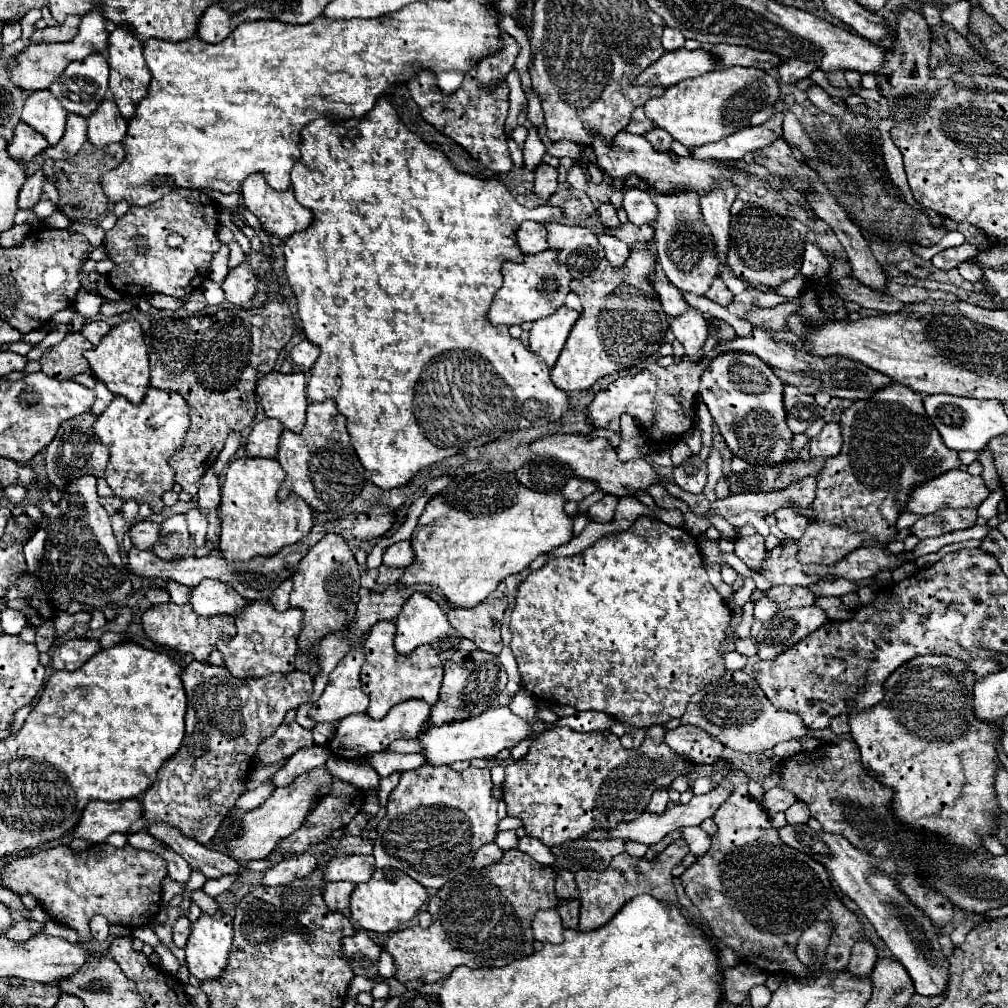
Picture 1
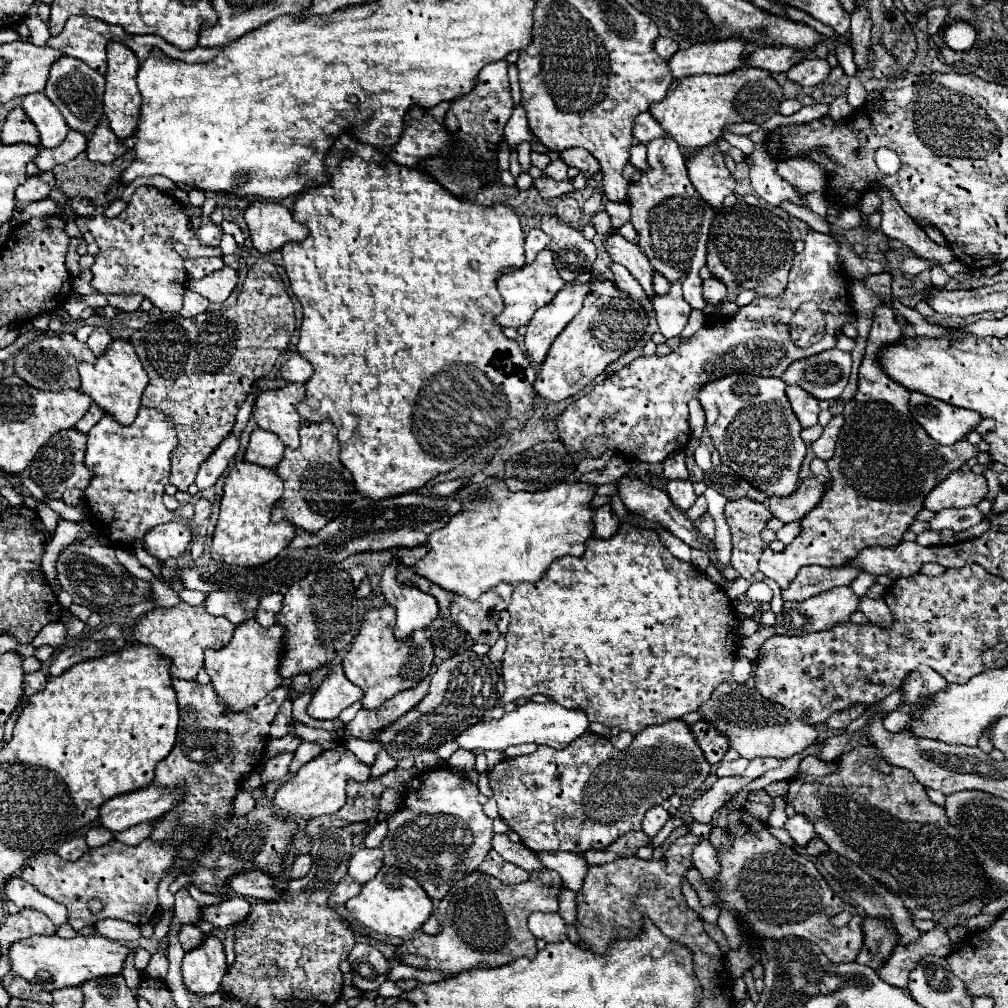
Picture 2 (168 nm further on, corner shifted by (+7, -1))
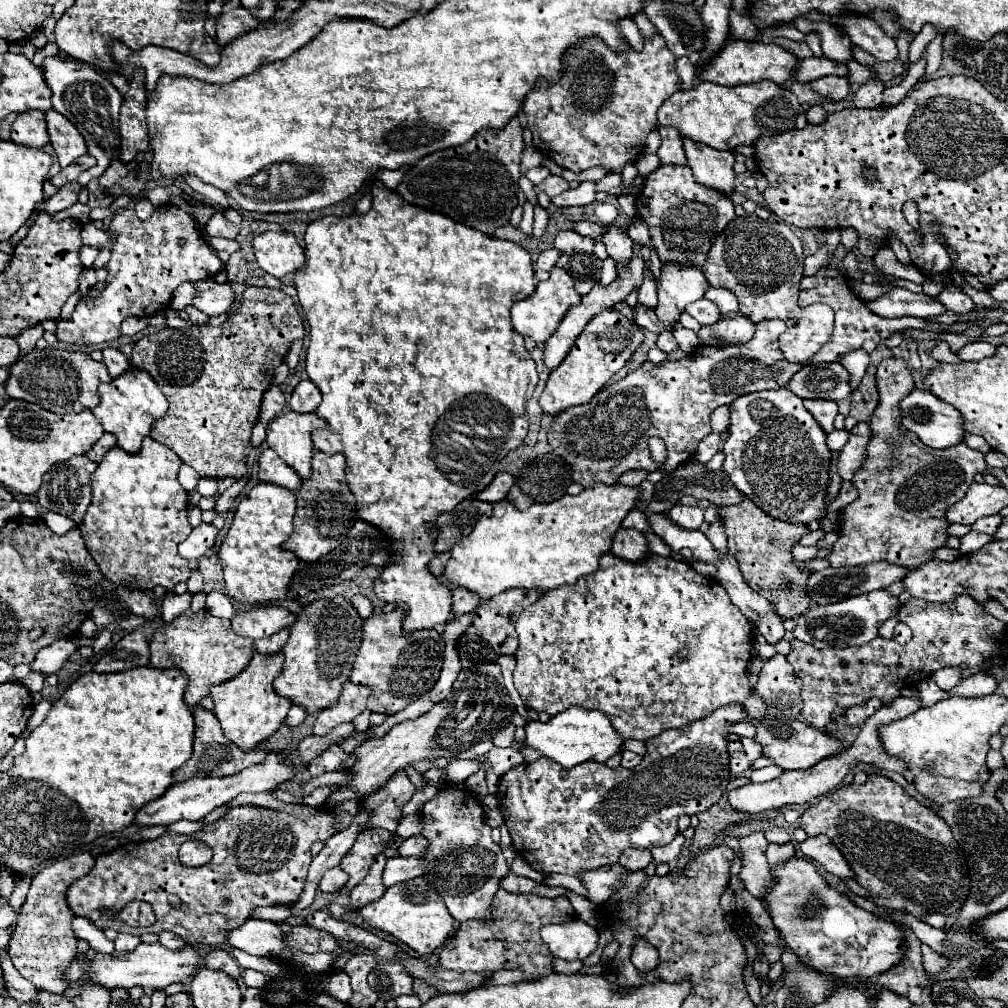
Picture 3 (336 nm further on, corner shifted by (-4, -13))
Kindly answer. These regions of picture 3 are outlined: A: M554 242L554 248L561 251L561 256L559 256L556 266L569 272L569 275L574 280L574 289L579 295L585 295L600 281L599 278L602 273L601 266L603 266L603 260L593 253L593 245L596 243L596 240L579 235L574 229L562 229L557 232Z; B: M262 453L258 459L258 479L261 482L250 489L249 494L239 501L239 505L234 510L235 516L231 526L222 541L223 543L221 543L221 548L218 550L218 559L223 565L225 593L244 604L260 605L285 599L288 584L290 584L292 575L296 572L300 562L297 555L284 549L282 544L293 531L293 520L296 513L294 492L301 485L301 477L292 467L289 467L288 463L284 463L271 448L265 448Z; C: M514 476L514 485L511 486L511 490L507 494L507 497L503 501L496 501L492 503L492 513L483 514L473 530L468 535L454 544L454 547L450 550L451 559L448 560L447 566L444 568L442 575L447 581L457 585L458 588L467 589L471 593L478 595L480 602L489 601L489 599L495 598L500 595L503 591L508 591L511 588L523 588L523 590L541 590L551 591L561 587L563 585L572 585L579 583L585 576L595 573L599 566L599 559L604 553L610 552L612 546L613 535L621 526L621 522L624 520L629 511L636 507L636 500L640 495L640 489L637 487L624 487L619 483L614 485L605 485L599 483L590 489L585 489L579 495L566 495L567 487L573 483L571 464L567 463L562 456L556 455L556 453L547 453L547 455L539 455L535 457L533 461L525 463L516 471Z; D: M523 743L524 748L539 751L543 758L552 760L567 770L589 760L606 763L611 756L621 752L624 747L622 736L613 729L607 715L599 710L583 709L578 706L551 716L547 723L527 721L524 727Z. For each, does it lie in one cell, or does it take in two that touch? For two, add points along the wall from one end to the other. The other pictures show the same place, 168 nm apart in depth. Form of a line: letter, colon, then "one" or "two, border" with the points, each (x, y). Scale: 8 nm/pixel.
A: one
B: two, border (261, 482), (279, 484), (293, 492)
C: two, border (565, 495), (546, 502), (535, 502), (526, 509), (520, 509), (505, 498)
D: one

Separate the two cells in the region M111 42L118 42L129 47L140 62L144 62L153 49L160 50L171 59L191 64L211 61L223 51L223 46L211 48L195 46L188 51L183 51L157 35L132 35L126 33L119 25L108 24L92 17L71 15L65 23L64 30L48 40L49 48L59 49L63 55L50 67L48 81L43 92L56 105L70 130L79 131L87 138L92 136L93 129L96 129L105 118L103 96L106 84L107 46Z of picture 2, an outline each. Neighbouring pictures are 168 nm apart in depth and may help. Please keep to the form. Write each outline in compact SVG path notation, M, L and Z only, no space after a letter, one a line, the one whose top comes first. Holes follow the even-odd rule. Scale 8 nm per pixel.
M71 15L65 23L64 30L58 35L51 36L51 39L48 40L48 46L49 48L59 49L63 54L84 61L92 69L99 71L101 75L105 75L107 71L107 46L111 42L118 42L129 47L140 62L144 62L153 49L160 50L160 52L171 59L177 59L191 64L211 61L223 51L223 46L211 48L195 46L188 51L183 51L183 49L178 49L178 47L172 45L172 43L168 43L168 41L160 36L153 34L132 35L126 33L119 25L108 24L100 21L100 19L82 15Z
M63 54L50 67L48 81L43 92L56 105L70 130L79 131L81 135L89 138L92 136L93 129L96 129L105 118L103 113L105 84L105 75L101 75L84 61Z

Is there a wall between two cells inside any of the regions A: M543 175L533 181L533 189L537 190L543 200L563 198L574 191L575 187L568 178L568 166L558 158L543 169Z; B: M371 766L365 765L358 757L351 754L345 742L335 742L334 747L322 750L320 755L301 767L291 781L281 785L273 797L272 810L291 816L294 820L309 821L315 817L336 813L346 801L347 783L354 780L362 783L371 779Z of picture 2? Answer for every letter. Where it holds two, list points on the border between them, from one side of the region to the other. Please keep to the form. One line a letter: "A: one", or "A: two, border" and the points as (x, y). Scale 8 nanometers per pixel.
A: two, border (543, 175), (545, 174), (558, 181), (569, 178)
B: one

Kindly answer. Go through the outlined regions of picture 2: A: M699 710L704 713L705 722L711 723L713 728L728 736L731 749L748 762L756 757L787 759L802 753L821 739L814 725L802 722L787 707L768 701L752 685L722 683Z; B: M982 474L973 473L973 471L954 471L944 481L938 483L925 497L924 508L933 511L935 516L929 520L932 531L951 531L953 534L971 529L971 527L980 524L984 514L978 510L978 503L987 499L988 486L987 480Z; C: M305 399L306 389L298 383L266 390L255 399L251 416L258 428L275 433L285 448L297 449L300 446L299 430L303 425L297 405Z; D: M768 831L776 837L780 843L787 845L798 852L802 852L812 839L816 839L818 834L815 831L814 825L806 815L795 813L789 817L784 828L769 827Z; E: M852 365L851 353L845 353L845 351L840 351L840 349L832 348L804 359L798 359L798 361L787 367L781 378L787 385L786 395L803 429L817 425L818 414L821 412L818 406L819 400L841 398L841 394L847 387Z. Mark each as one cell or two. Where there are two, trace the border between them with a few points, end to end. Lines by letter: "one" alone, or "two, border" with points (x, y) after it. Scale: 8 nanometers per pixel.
A: one
B: two, border (976, 506), (944, 508), (935, 513)
C: one
D: two, border (784, 827), (792, 840), (801, 849)
E: two, border (787, 386), (792, 384), (801, 386), (819, 399)

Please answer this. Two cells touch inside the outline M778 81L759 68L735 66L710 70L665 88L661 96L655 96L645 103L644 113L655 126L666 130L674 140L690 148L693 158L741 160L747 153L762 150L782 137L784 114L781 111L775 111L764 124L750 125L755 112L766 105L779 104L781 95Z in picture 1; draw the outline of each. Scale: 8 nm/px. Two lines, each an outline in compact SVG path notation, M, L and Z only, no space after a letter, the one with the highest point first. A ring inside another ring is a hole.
M735 66L710 70L706 74L682 80L674 86L665 88L661 96L655 96L645 103L644 113L651 122L655 123L655 126L666 130L674 140L691 149L695 146L708 144L708 142L719 142L722 138L731 136L750 125L753 114L758 110L766 105L777 106L781 97L778 81L765 70L759 68Z
M775 111L764 124L748 125L746 128L722 138L719 142L708 142L691 148L693 158L706 160L715 158L721 161L741 160L747 153L770 146L775 139L782 137L784 114Z

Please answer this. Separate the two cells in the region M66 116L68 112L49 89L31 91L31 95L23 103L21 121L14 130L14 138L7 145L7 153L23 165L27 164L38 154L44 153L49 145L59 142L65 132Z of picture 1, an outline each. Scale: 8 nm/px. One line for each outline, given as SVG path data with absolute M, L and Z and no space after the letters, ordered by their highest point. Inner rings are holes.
M49 89L31 91L25 99L21 121L44 136L50 145L63 137L68 112Z
M20 121L14 130L14 138L11 139L11 143L8 143L6 149L14 160L25 165L38 154L44 153L49 145L44 136L25 122Z

